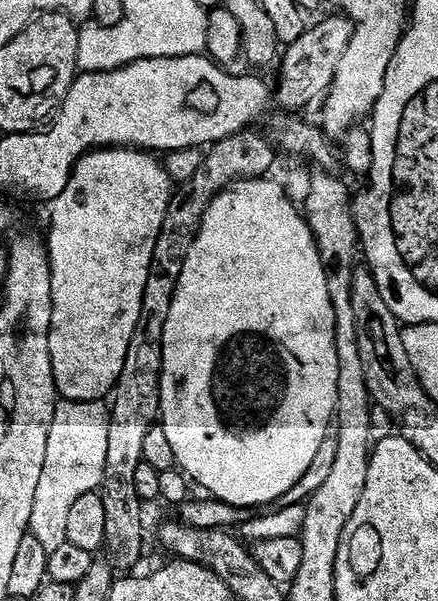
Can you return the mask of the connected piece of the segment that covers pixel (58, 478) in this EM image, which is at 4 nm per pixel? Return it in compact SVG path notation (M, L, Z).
M61 400L54 411L54 423L46 439L46 467L42 467L42 479L38 479L38 491L34 491L34 511L30 515L30 536L38 539L46 551L53 553L58 547L68 544L66 522L70 520L70 510L82 495L94 493L104 482L106 471L106 447L110 443L108 415L110 409L104 401Z

